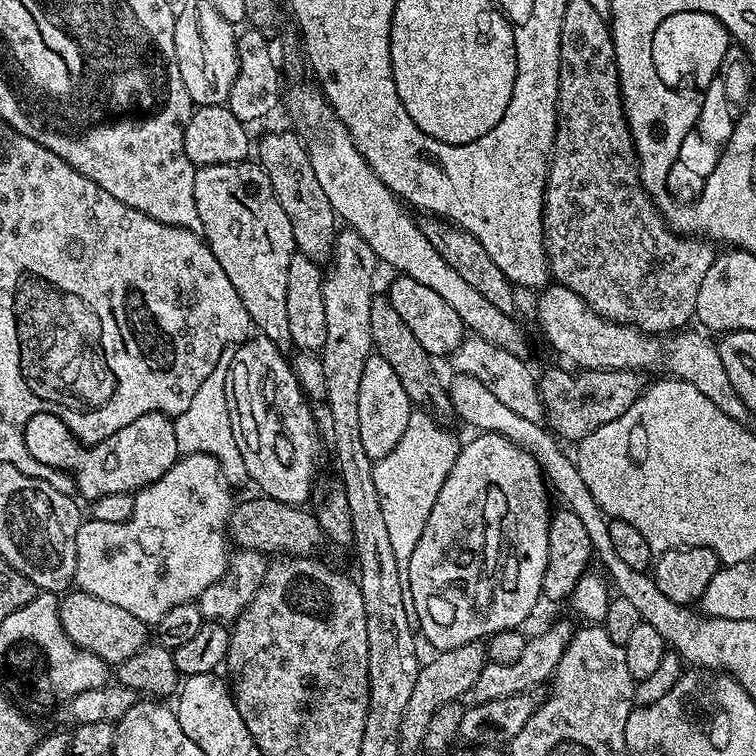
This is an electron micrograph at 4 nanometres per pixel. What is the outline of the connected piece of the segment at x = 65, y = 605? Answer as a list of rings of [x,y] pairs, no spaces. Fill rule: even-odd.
[[[69,591],[59,601],[58,611],[62,630],[77,648],[91,652],[105,665],[118,666],[126,658],[130,658],[130,654],[138,654],[138,650],[149,643],[150,628],[143,620],[134,618],[134,614],[130,614],[130,610],[122,610],[122,606],[102,602],[102,598],[94,598],[85,592]]]

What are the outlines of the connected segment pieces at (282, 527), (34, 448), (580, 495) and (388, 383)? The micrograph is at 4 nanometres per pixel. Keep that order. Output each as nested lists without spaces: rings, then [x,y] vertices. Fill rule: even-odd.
[[[263,494],[257,500],[248,500],[245,504],[237,503],[230,517],[230,536],[240,543],[241,549],[252,548],[265,554],[289,554],[312,556],[326,537],[315,515],[307,507],[295,504],[283,504]],[[308,511],[308,512],[307,512]],[[236,539],[236,540],[235,540]]]
[[[49,412],[34,414],[24,427],[26,450],[38,462],[46,462],[51,468],[61,468],[69,473],[76,483],[77,493],[85,496],[88,502],[102,498],[106,494],[133,494],[140,489],[158,482],[162,474],[166,474],[176,464],[181,455],[176,437],[176,425],[169,417],[160,412],[142,414],[130,426],[122,426],[110,438],[97,444],[87,446],[80,443],[71,430],[58,418]]]
[[[456,372],[452,374],[451,382],[447,383],[449,407],[456,412],[457,416],[468,425],[476,428],[477,431],[494,431],[500,436],[506,437],[522,449],[535,457],[545,474],[547,483],[551,489],[560,496],[561,504],[567,511],[576,515],[582,521],[582,526],[586,529],[586,534],[590,537],[590,542],[594,545],[600,543],[602,546],[610,544],[610,534],[608,520],[605,518],[600,507],[594,502],[593,495],[586,487],[586,482],[582,481],[581,472],[577,470],[575,461],[560,448],[561,443],[557,437],[541,423],[524,419],[521,415],[515,414],[508,406],[505,406],[494,397],[494,392],[486,388],[480,379],[473,375]]]
[[[369,356],[366,370],[362,370],[362,390],[358,390],[358,426],[362,426],[362,446],[366,446],[366,454],[373,462],[398,446],[413,410],[406,390],[402,390],[402,382],[398,382],[398,374],[394,374],[394,366],[390,366],[386,358]]]

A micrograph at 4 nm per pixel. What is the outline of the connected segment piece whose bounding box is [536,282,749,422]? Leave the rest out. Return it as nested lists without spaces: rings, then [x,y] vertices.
[[[549,283],[547,287],[539,293],[540,301],[536,304],[536,320],[540,323],[540,328],[544,331],[544,336],[548,339],[548,344],[560,356],[565,356],[575,367],[580,370],[599,370],[609,372],[610,370],[622,370],[630,368],[633,370],[645,370],[644,368],[664,368],[669,377],[685,380],[693,384],[698,392],[706,394],[716,406],[718,406],[731,420],[741,422],[749,419],[746,406],[742,398],[730,386],[730,378],[722,366],[720,349],[714,343],[711,335],[700,332],[688,332],[690,330],[676,330],[668,335],[649,334],[628,324],[619,324],[616,321],[607,320],[599,316],[591,306],[587,304],[578,294],[574,293],[565,284]]]

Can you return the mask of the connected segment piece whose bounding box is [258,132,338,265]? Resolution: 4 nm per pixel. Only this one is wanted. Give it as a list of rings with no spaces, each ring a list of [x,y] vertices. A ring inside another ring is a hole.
[[[268,132],[260,140],[258,163],[270,178],[270,186],[274,186],[278,202],[282,202],[282,210],[286,210],[286,218],[290,218],[296,251],[306,254],[306,258],[314,263],[323,265],[332,255],[338,231],[338,217],[330,206],[330,198],[326,198],[326,193],[318,183],[314,166],[310,166],[305,141],[300,141],[296,132]]]

